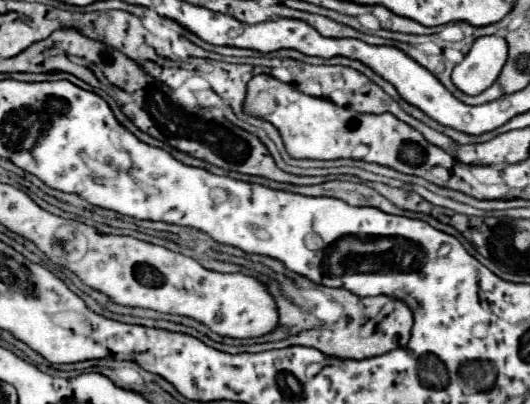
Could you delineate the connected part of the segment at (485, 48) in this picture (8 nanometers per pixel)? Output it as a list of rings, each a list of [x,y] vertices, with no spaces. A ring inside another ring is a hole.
[[[481,36],[469,54],[453,68],[453,84],[465,94],[485,92],[499,76],[507,60],[507,42],[499,36]]]

